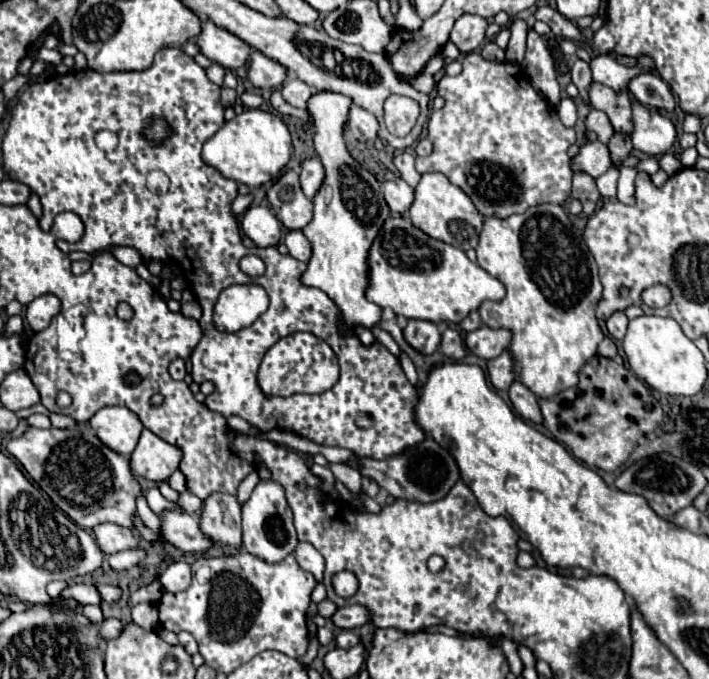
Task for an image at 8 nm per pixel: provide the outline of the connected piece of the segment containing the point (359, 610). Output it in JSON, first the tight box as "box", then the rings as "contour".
{"box":[329,604,369,630],"contour":[[[353,604],[353,606],[345,606],[345,608],[337,608],[337,612],[329,618],[337,628],[343,630],[351,630],[351,628],[359,628],[365,622],[369,622],[369,612],[365,606]]]}

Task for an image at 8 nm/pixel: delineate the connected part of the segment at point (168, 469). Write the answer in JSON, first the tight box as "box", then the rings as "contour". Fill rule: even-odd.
{"box":[131,430,181,482],"contour":[[[143,430],[137,448],[131,454],[131,470],[139,478],[151,480],[151,482],[163,482],[167,480],[179,466],[181,450],[177,446],[167,444],[159,436],[155,436],[151,430]]]}

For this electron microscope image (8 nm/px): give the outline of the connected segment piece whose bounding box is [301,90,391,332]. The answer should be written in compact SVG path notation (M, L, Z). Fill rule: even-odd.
M329 90L315 92L307 102L309 130L313 134L315 152L325 168L325 180L313 198L313 220L303 228L303 234L313 246L313 256L301 282L323 290L343 312L343 328L351 332L353 324L371 328L381 320L381 308L365 298L367 286L367 252L389 218L389 208L383 200L377 178L365 170L349 152L345 142L345 126L353 100L345 94Z

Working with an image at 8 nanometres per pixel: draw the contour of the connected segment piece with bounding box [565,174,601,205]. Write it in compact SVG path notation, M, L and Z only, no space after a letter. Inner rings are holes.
M575 174L573 176L573 190L571 190L571 196L568 197L566 205L569 205L571 200L579 200L579 202L585 202L585 200L591 200L591 202L597 202L601 196L599 196L599 190L595 186L595 180L587 174Z

